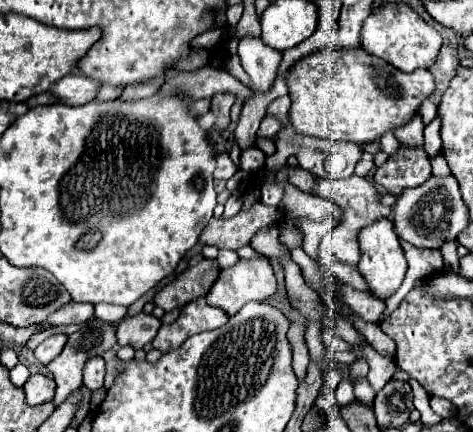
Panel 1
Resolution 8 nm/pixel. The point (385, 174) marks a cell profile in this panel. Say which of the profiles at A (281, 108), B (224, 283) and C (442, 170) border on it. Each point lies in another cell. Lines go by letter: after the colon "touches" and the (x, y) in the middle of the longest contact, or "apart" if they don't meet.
A: apart
B: apart
C: touches (431, 168)

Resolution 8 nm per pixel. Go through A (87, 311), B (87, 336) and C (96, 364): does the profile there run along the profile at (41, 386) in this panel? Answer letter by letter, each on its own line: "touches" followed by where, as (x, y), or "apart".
A: apart
B: touches (55, 388)
C: apart

